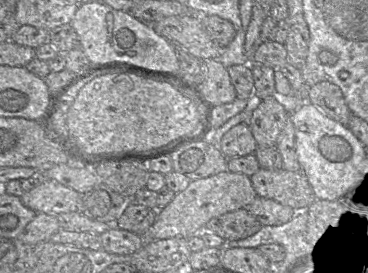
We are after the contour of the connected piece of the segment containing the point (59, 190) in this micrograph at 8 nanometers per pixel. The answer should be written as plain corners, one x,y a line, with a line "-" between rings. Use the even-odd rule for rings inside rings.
43,179
35,188
23,191
22,203
36,213
59,215
78,210
80,193
56,180

